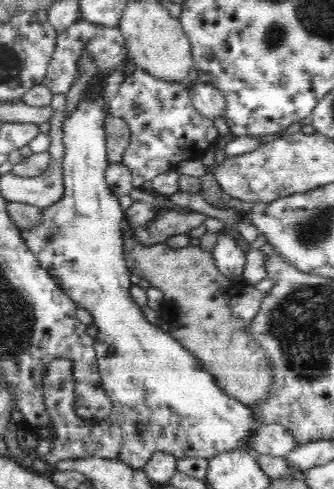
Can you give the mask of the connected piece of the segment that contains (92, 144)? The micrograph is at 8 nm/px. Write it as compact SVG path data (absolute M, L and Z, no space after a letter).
M92 80L92 88L88 92L82 93L83 97L76 106L76 109L64 119L63 122L63 143L65 146L64 154L62 157L61 167L63 168L64 179L64 196L60 200L49 205L41 210L40 224L36 224L34 228L22 228L22 236L24 243L28 245L28 250L32 250L32 254L36 255L36 262L40 263L40 267L48 271L48 274L54 274L56 278L60 278L62 282L62 290L77 304L78 307L86 309L93 318L93 324L98 328L97 335L94 338L94 350L96 351L97 364L101 374L101 388L104 388L106 395L112 402L113 410L111 414L100 422L90 422L80 419L76 415L74 406L76 382L73 376L73 364L68 358L54 358L48 364L42 382L44 384L44 399L47 407L47 412L50 416L51 424L57 433L57 438L54 439L51 452L46 455L43 460L46 464L56 464L62 460L78 460L78 459L106 459L118 460L122 464L132 468L133 471L139 471L146 466L152 456L156 454L172 455L174 459L185 458L213 458L217 453L235 452L235 451L249 451L248 440L253 438L253 435L259 430L260 423L253 416L250 407L244 405L238 400L232 399L230 396L224 394L223 390L216 385L215 376L203 368L201 360L196 358L187 348L184 348L169 332L163 332L162 329L151 324L144 313L140 311L140 305L134 302L131 297L131 283L130 283L130 269L124 259L124 238L122 237L122 224L124 218L124 211L120 207L118 197L116 197L112 190L108 187L105 179L105 170L108 164L108 155L106 155L106 131L104 131L104 120L109 115L109 102L104 99L102 95L101 82L104 80Z

